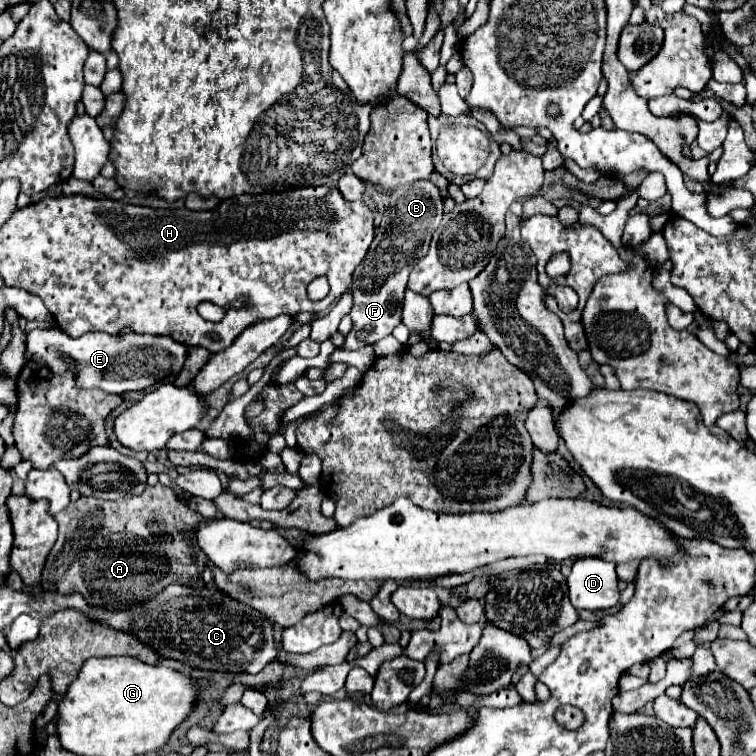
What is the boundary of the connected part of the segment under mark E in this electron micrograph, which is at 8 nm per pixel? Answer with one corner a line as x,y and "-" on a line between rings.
34,328
26,336
26,354
24,354
24,358
26,358
26,362
34,360
34,362
50,368
54,374
68,372
68,362
66,360
72,360
74,362
74,380
76,380
78,388
82,388
82,390
100,388
100,390
104,390
108,394
124,394
124,392
132,392
132,390
146,390
154,382
166,380
172,374
178,374
182,370
184,360
186,360
186,352
188,352
188,348
182,346
180,342
174,342
170,336
136,334
136,332
110,336
106,332
88,332
88,334
80,336
80,338
72,338
66,332
62,332
60,328

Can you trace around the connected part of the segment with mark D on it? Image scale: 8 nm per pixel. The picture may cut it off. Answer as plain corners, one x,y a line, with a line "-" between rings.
578,558
568,574
570,602
582,610
602,610
616,606
618,576
616,564
604,562
602,558

